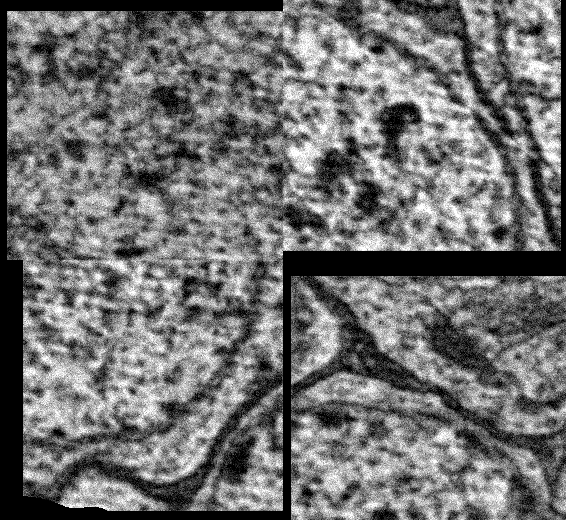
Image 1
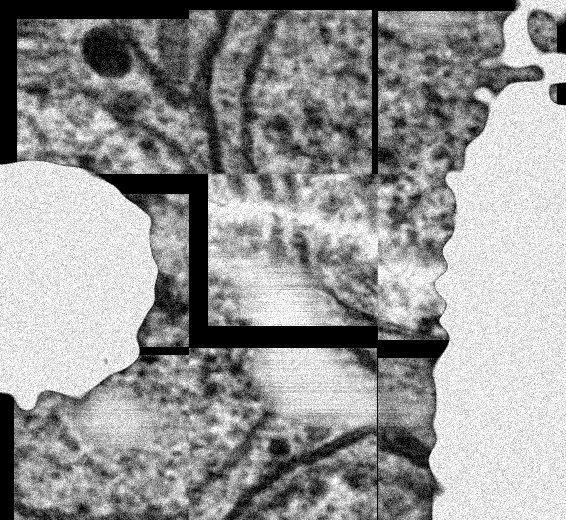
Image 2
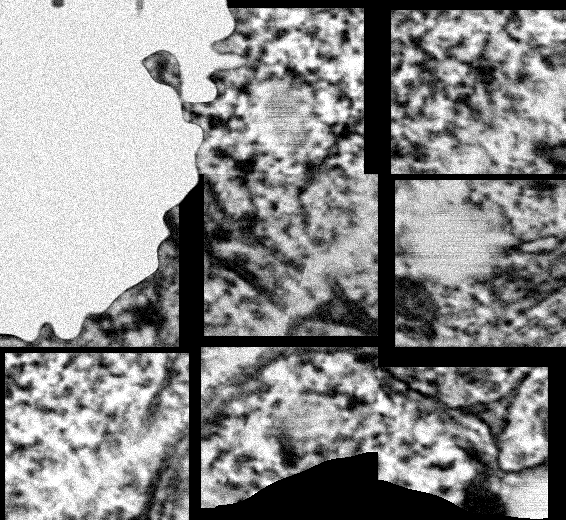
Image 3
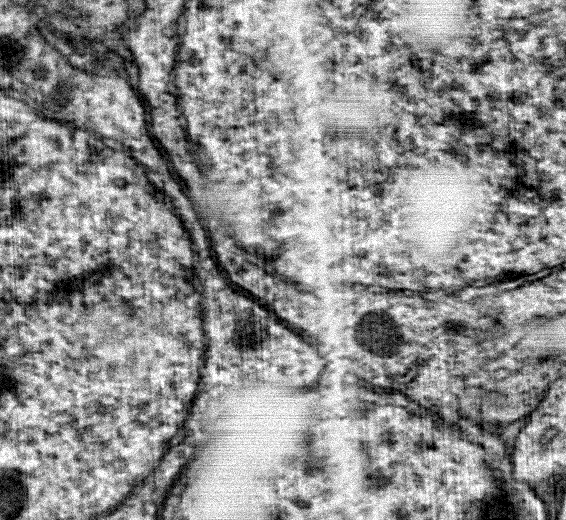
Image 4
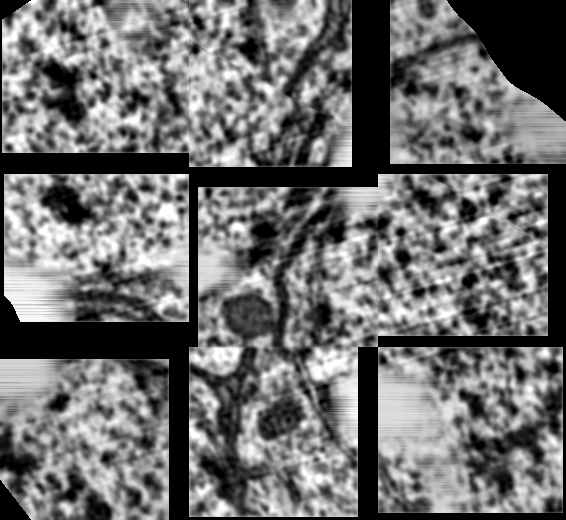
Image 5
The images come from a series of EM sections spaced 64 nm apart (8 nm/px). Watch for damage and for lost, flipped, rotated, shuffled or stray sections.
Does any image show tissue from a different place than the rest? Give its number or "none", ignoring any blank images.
none

